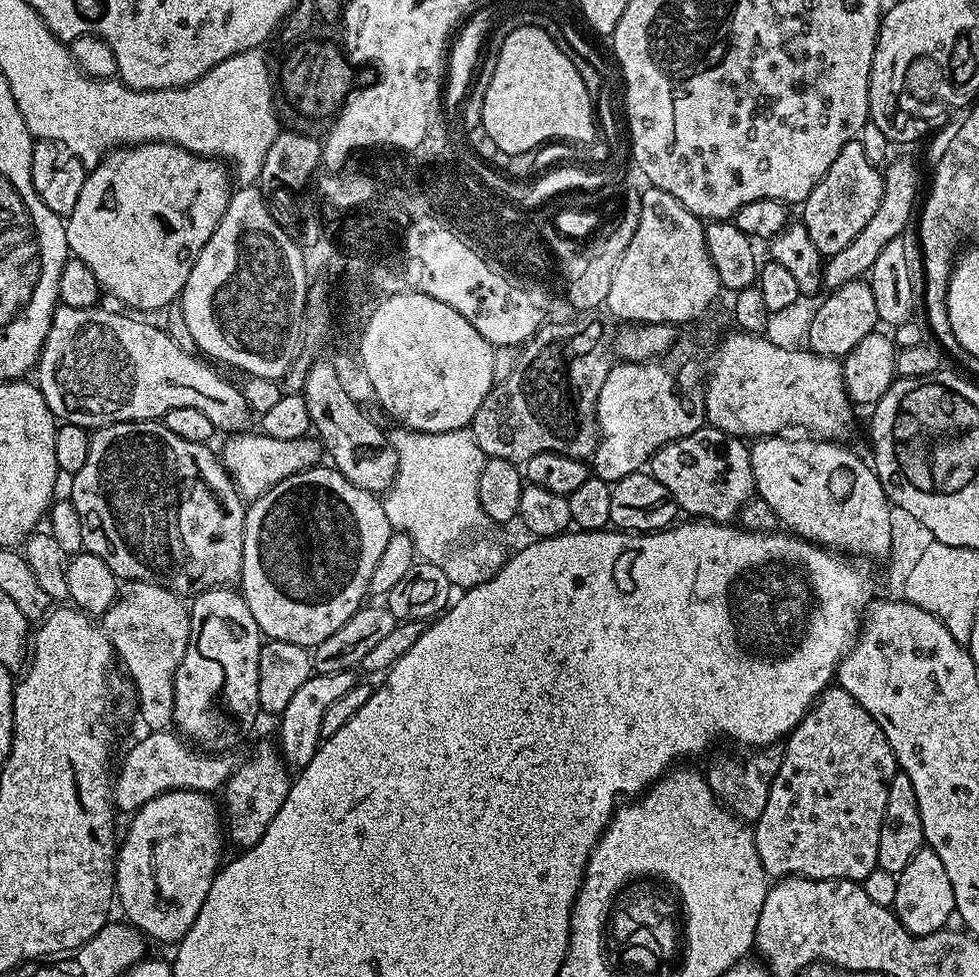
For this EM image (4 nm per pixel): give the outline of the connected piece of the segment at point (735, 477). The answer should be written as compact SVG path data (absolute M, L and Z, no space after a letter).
M701 426L694 434L662 446L652 455L650 471L674 494L681 513L713 522L735 521L756 491L749 445L741 437L711 426Z

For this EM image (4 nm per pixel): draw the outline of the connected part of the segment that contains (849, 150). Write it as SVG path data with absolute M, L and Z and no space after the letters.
M859 139L848 141L846 146L834 158L834 166L826 170L826 174L814 186L808 199L802 205L802 222L808 227L810 242L818 246L821 256L827 258L838 254L874 218L874 210L878 210L878 202L884 196L884 178L881 169L872 165L866 149L860 145Z

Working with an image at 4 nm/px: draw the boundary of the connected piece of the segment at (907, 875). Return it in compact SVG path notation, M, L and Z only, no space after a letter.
M927 846L918 849L914 858L906 862L906 866L896 876L897 893L894 895L892 908L902 926L911 936L929 936L945 927L948 919L953 919L954 890L950 886L950 877L938 859L938 854Z

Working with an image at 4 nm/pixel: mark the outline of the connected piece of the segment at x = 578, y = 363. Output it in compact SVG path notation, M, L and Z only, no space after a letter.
M592 318L580 319L584 320L560 320L557 324L552 324L552 322L545 323L544 327L539 328L536 335L519 349L516 365L511 373L507 375L506 380L496 384L493 383L491 390L489 390L482 402L482 406L478 406L478 410L474 414L470 425L472 436L478 442L481 450L484 451L485 457L502 458L503 460L509 460L511 464L522 466L530 458L534 458L534 454L542 454L543 452L566 454L570 458L578 458L582 461L587 461L595 453L600 441L600 427L598 426L598 418L596 417L598 394L602 394L602 382L606 382L606 374L610 374L614 363L614 336L613 333L612 336L608 333L608 328L602 321L588 320Z

